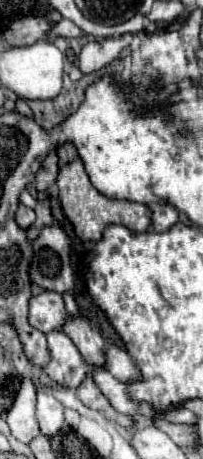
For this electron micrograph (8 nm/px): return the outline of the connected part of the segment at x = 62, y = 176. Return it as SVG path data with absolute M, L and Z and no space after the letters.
M76 158L70 164L62 166L56 182L58 182L58 188L60 188L62 210L68 216L68 220L72 222L74 232L76 232L76 236L80 240L98 242L108 224L122 224L132 232L146 232L152 226L152 212L150 212L148 206L138 204L138 202L130 202L130 200L114 200L114 198L106 198L104 194L100 194L90 184L90 178L88 178L80 158Z

